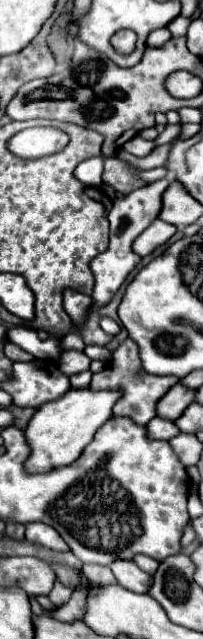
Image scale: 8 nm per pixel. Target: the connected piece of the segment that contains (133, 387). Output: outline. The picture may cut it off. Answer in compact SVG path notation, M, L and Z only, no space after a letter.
M125 340L115 352L113 352L113 358L107 362L107 366L99 372L99 374L93 374L91 378L91 390L117 390L121 392L121 398L115 402L113 406L113 418L117 416L125 416L125 418L131 418L135 424L139 426L145 426L153 416L155 416L155 404L157 400L171 388L179 382L177 376L153 376L153 374L147 374L141 366L141 358L139 358L139 350L137 350L137 344L133 344L133 340Z

